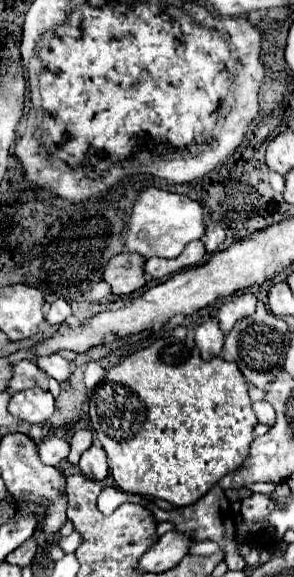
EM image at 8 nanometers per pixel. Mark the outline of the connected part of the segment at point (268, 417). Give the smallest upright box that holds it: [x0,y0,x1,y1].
[254,401,274,427]

